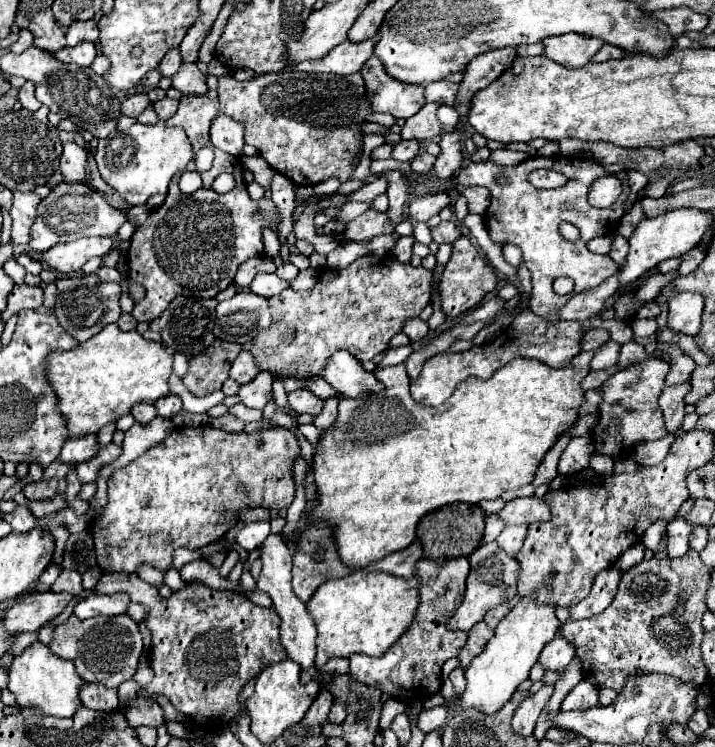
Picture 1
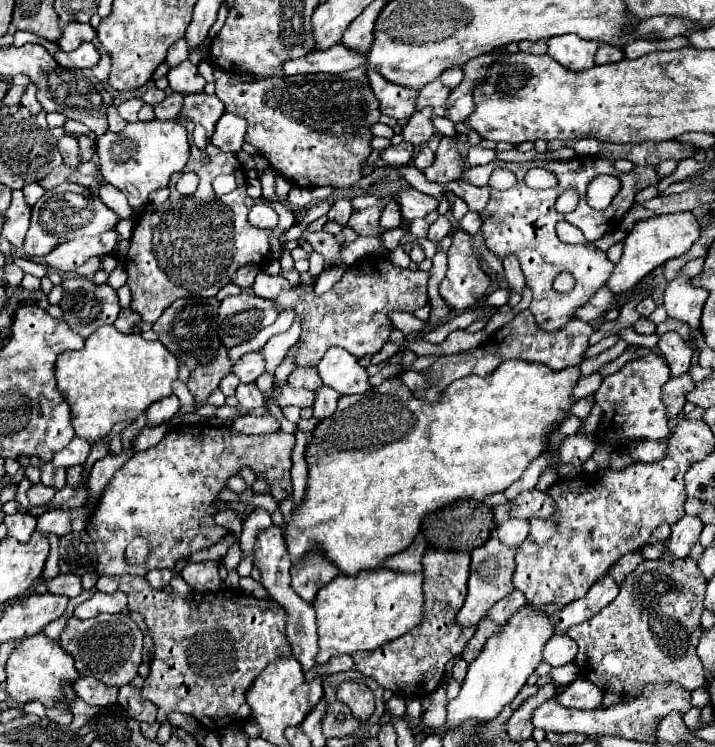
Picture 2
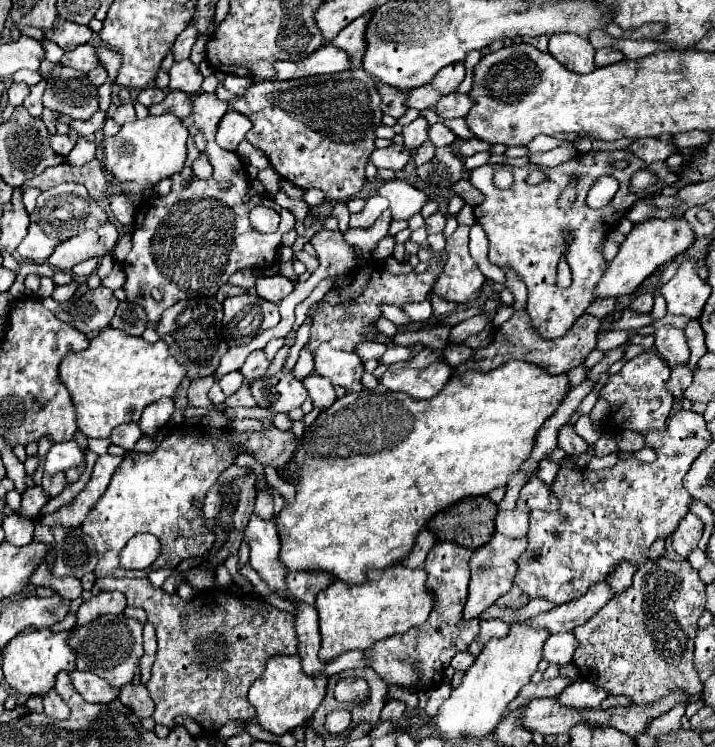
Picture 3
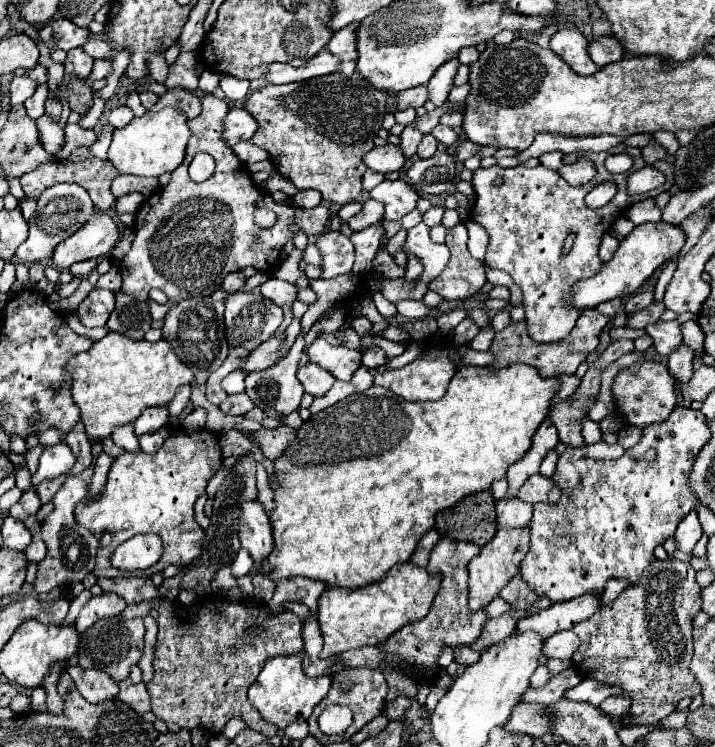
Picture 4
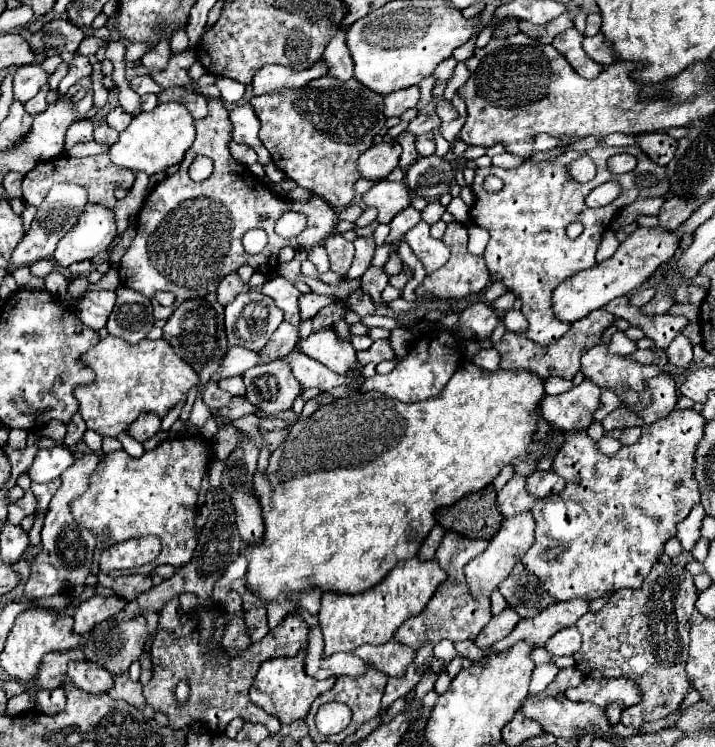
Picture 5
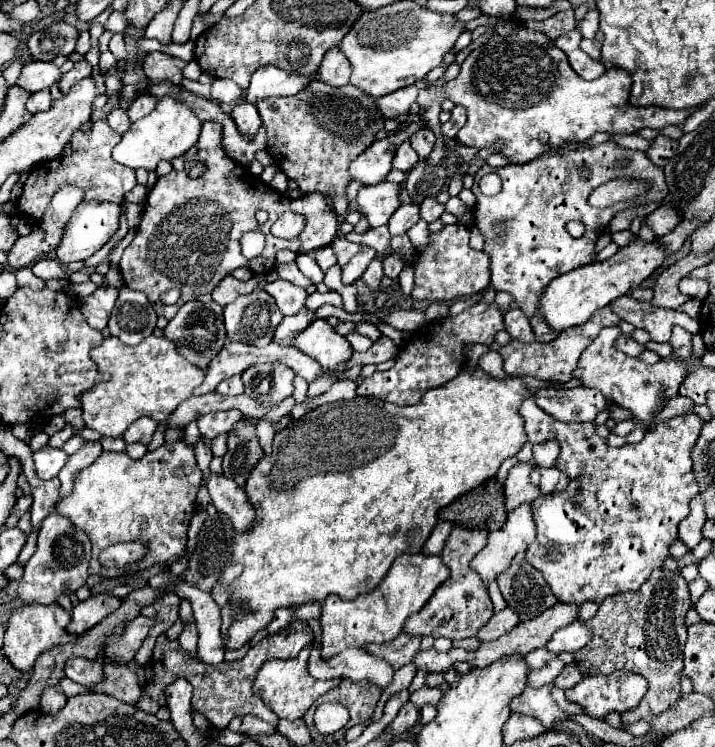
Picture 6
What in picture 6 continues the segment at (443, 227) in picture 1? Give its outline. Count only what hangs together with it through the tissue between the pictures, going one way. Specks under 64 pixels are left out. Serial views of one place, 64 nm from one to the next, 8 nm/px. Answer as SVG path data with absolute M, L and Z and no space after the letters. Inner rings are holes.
M432 196L426 198L422 204L420 204L420 218L426 220L426 222L434 222L442 216L444 212L444 206L440 202L436 202Z

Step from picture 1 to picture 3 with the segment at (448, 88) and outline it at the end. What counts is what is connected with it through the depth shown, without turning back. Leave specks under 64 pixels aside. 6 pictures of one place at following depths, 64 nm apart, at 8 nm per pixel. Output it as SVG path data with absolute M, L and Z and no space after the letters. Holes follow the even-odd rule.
M420 86L420 88L414 88L408 92L408 100L406 100L406 106L408 108L416 108L416 110L424 110L424 108L430 108L430 106L436 106L440 94L430 86Z

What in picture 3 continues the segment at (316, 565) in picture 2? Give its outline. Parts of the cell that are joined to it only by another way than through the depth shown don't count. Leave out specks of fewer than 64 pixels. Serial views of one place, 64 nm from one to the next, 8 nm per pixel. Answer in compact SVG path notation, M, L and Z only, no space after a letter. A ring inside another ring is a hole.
M288 572L286 596L314 606L316 594L326 590L330 584L332 584L332 578L326 578L326 574L290 574Z

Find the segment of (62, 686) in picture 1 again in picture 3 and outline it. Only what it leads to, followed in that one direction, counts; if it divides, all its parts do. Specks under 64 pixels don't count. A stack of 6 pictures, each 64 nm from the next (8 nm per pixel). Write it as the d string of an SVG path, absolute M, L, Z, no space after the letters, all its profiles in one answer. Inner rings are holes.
M28 628L12 638L2 650L2 670L8 686L20 694L46 694L58 672L74 670L74 650L70 650L66 638L70 638L70 630L52 632L50 628Z

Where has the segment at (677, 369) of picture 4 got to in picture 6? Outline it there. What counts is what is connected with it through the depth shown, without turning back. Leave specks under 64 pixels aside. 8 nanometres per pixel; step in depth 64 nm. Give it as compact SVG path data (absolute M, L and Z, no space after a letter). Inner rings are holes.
M674 326L670 344L672 344L672 348L674 348L674 354L672 354L674 358L688 358L690 352L692 352L692 334L686 332L684 328Z

